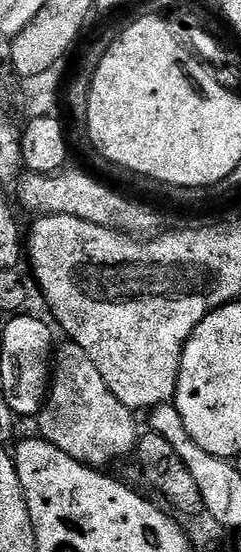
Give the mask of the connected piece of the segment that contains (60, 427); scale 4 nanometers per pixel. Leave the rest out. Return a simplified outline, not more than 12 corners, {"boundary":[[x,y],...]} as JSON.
{"boundary":[[56,361],[36,433],[101,470],[134,449],[93,364]]}

